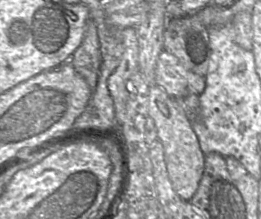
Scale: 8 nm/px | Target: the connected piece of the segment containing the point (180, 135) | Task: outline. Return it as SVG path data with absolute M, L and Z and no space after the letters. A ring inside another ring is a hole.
M149 87L148 116L153 120L158 140L164 150L164 159L173 189L184 201L195 194L204 171L204 158L198 137L181 104L162 88Z

